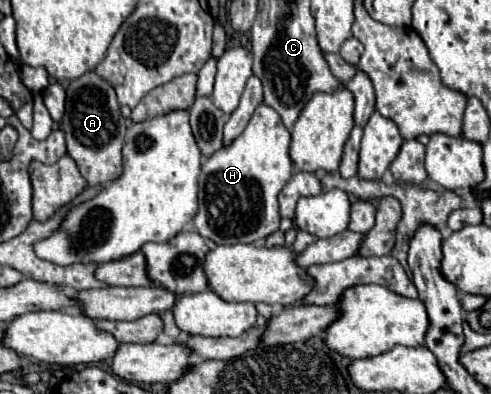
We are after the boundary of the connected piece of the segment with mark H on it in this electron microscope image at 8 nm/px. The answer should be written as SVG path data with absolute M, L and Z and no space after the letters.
M260 104L250 118L246 130L228 146L214 152L204 164L200 172L200 210L194 216L194 226L202 238L208 238L216 244L252 244L256 240L264 240L280 226L280 212L278 212L278 194L284 184L292 176L292 160L288 154L290 148L290 132L284 128L278 114Z

